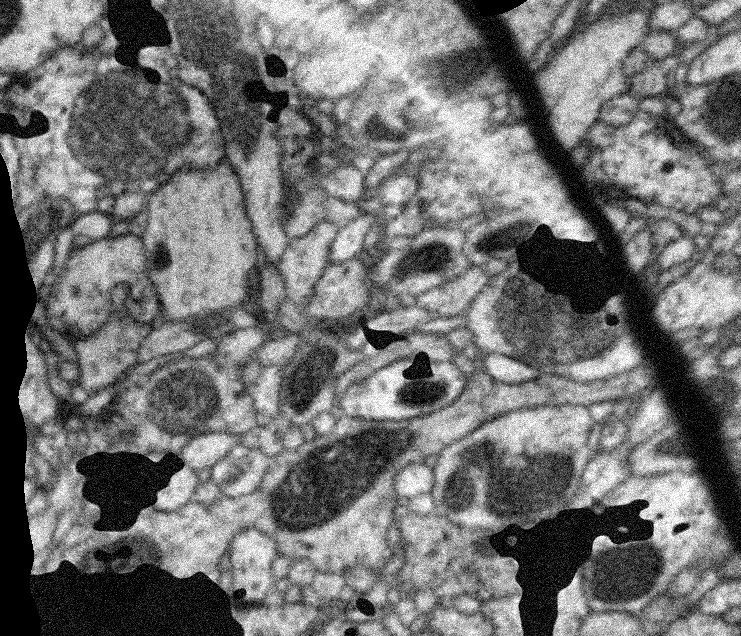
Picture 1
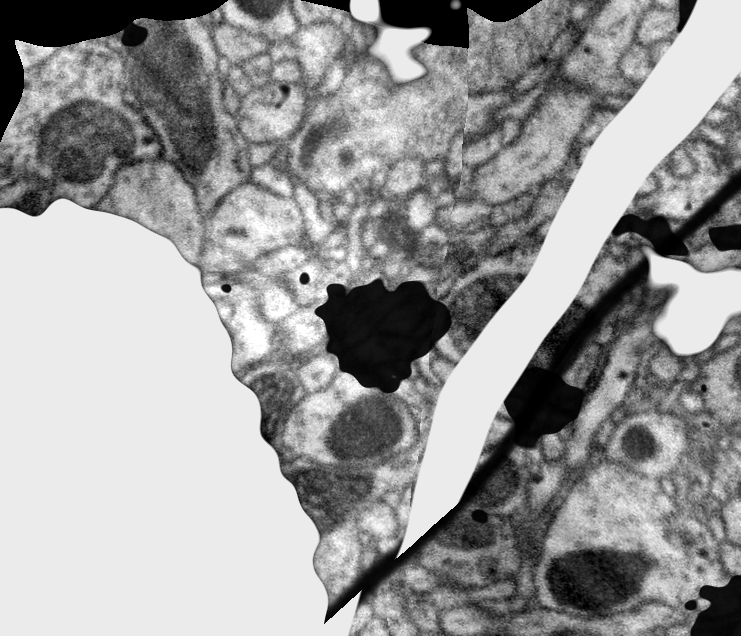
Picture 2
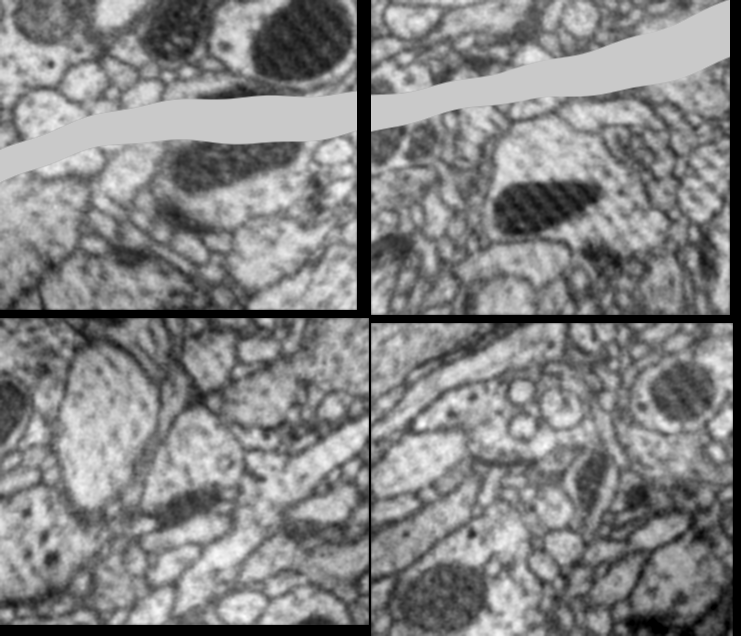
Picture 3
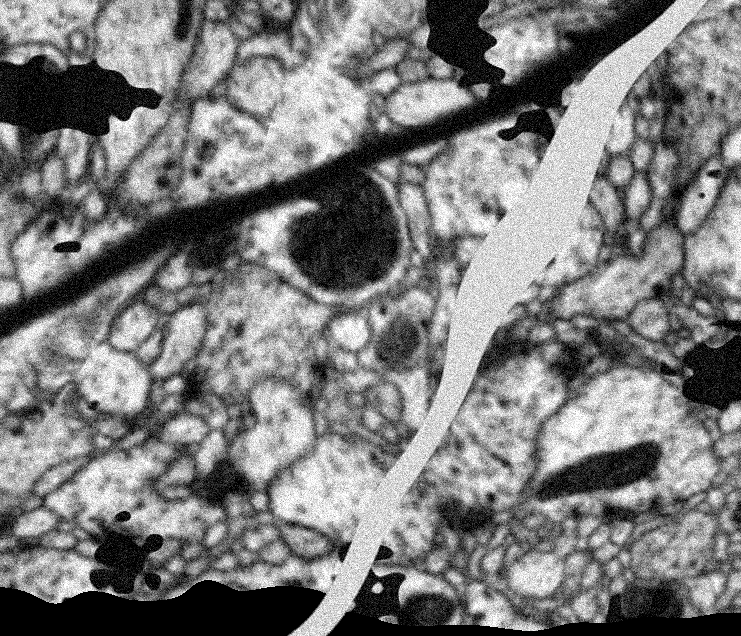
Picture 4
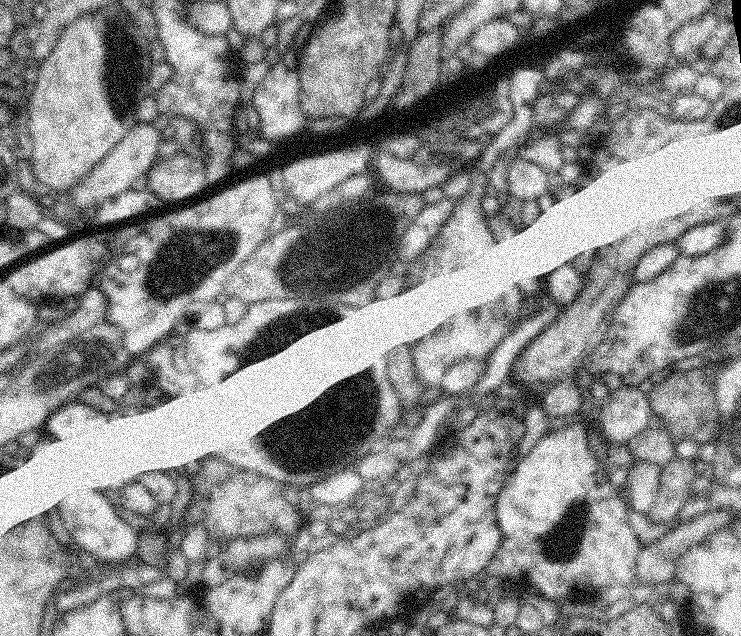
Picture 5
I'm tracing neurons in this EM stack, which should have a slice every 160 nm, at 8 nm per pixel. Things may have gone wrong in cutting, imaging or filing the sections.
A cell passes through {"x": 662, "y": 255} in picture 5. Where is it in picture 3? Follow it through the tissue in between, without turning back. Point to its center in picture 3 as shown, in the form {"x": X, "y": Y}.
{"x": 623, "y": 577}

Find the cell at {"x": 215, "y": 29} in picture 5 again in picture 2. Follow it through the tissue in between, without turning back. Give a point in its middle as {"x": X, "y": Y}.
{"x": 236, "y": 46}

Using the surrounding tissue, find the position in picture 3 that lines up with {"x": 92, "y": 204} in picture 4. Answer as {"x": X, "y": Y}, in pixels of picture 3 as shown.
{"x": 61, "y": 480}

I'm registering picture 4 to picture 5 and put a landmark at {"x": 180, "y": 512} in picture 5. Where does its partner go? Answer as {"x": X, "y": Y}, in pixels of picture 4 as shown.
{"x": 201, "y": 361}

